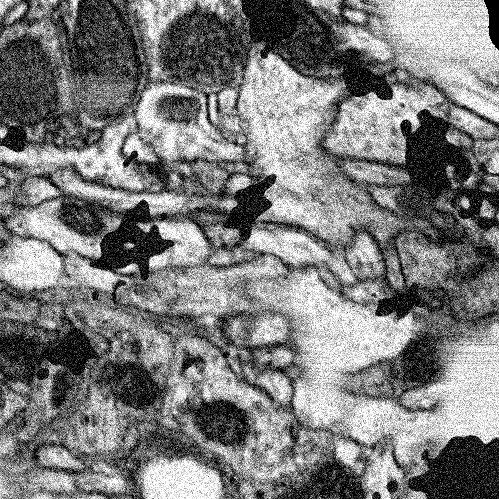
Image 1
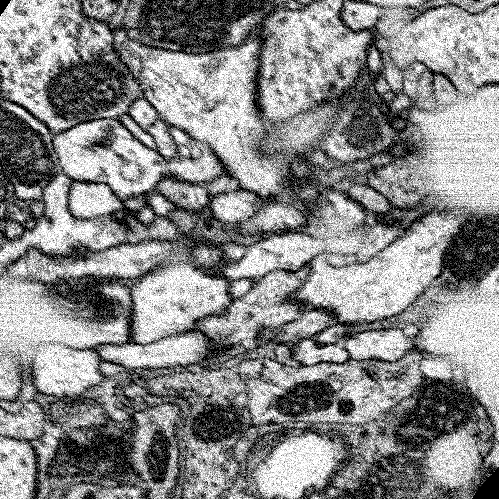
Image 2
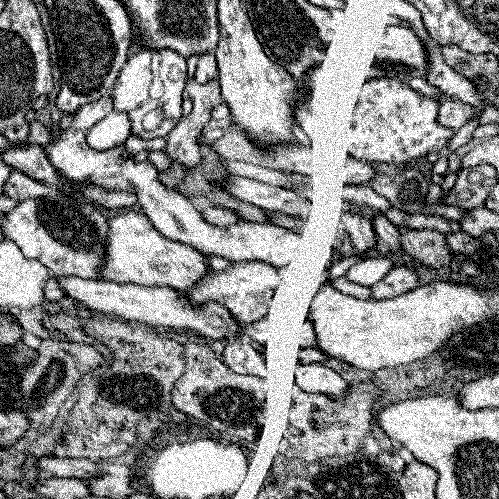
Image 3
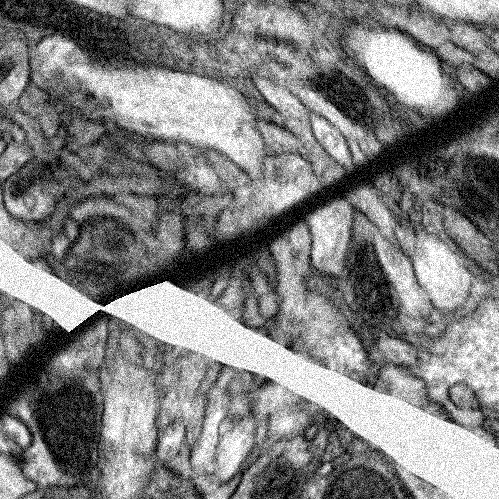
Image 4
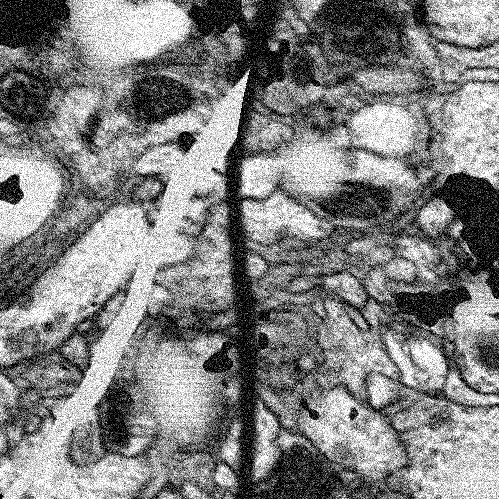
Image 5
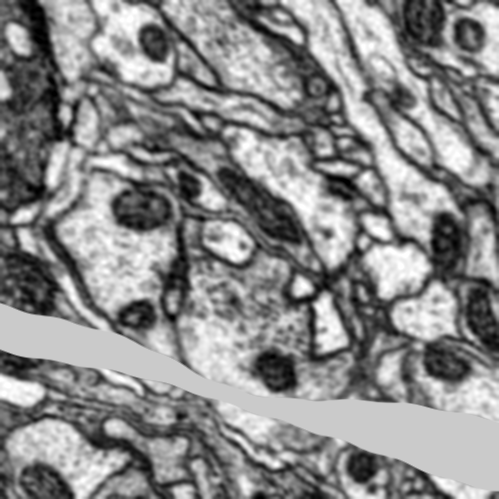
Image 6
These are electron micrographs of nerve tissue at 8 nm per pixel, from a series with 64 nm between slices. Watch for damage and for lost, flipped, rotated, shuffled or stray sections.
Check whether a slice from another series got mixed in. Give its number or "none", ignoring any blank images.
6

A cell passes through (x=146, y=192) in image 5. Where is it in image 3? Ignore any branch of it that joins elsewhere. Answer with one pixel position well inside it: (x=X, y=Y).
(x=309, y=355)

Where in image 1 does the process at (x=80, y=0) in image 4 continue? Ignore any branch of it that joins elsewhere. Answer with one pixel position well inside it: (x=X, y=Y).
(x=432, y=392)

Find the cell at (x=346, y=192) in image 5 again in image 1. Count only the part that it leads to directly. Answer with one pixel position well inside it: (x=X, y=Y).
(x=67, y=224)

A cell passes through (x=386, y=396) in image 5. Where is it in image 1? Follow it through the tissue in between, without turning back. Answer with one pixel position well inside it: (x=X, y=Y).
(x=227, y=102)

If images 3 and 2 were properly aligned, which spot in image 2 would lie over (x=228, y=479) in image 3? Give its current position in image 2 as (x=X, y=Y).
(x=335, y=458)

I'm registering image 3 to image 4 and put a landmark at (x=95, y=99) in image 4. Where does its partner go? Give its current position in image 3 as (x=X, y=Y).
(x=478, y=288)

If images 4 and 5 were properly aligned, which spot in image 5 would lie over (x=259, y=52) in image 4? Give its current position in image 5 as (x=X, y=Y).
(x=104, y=147)

